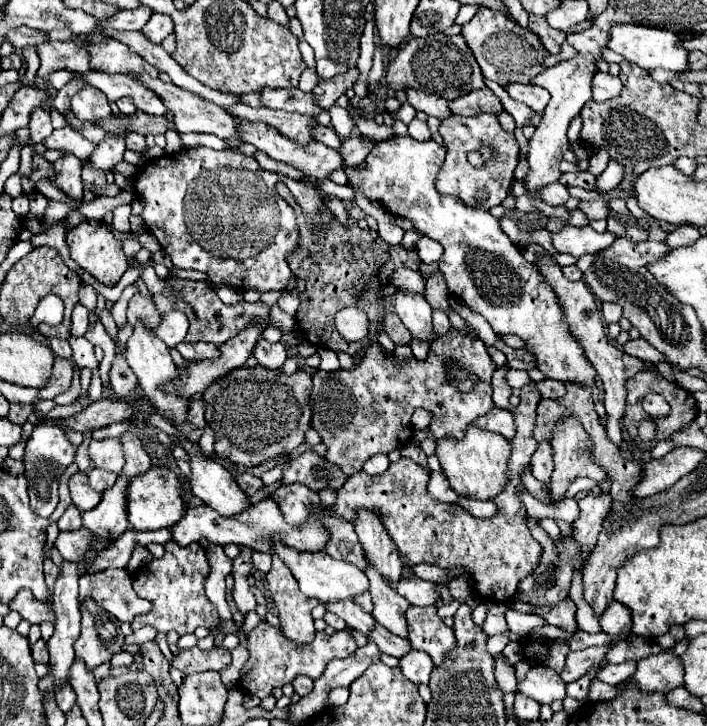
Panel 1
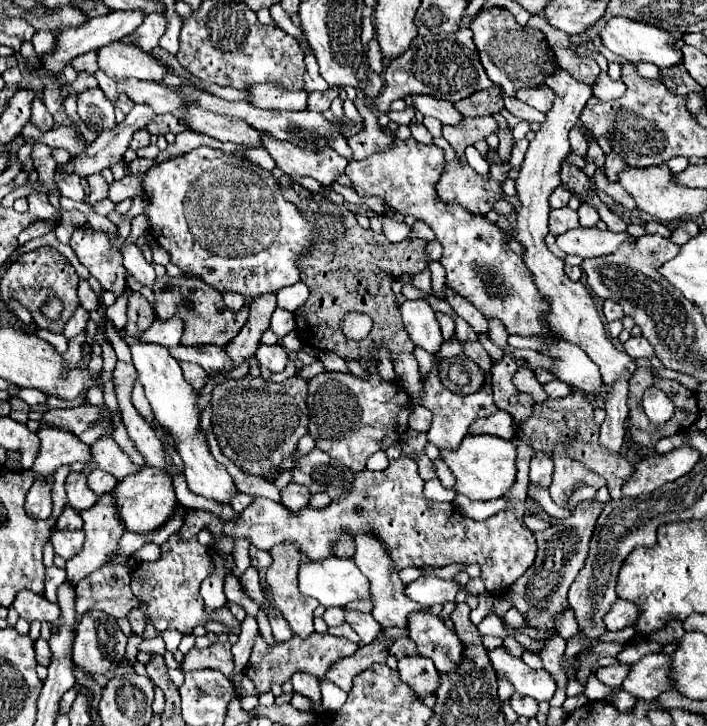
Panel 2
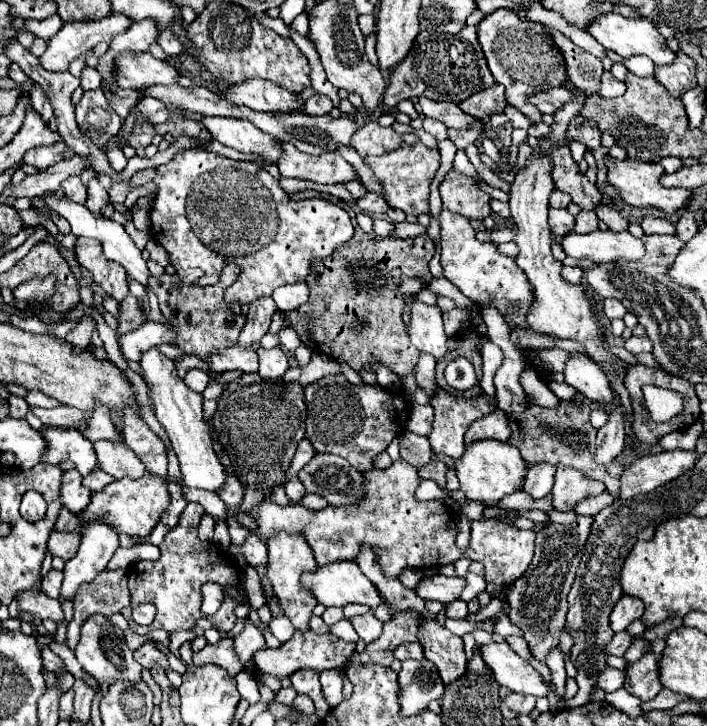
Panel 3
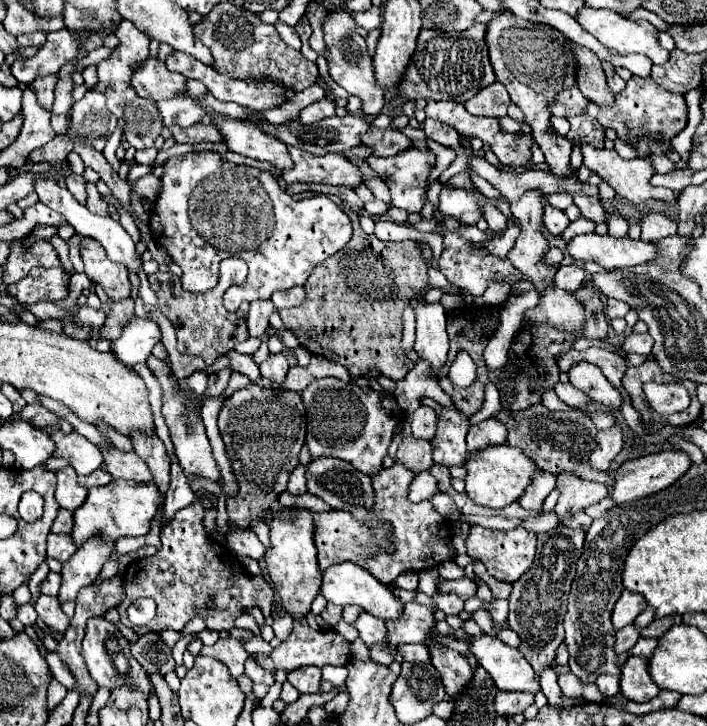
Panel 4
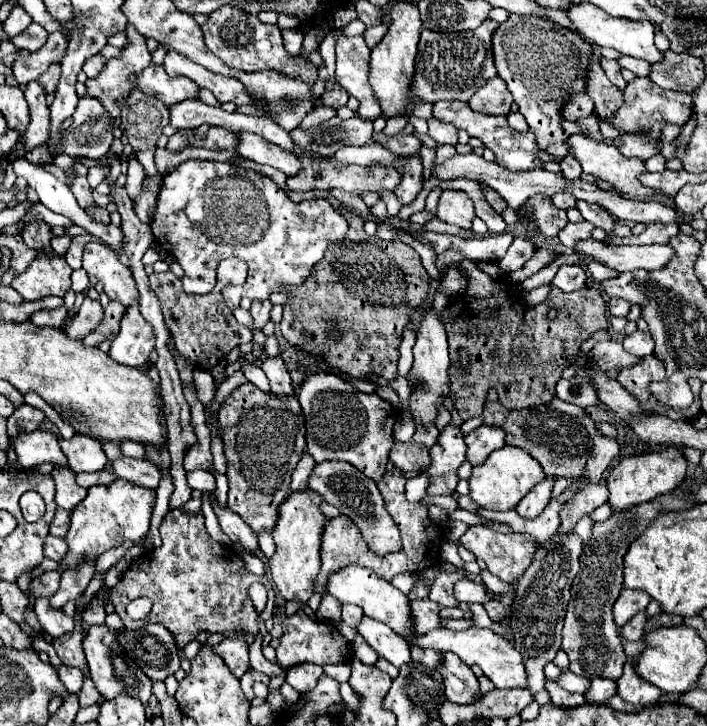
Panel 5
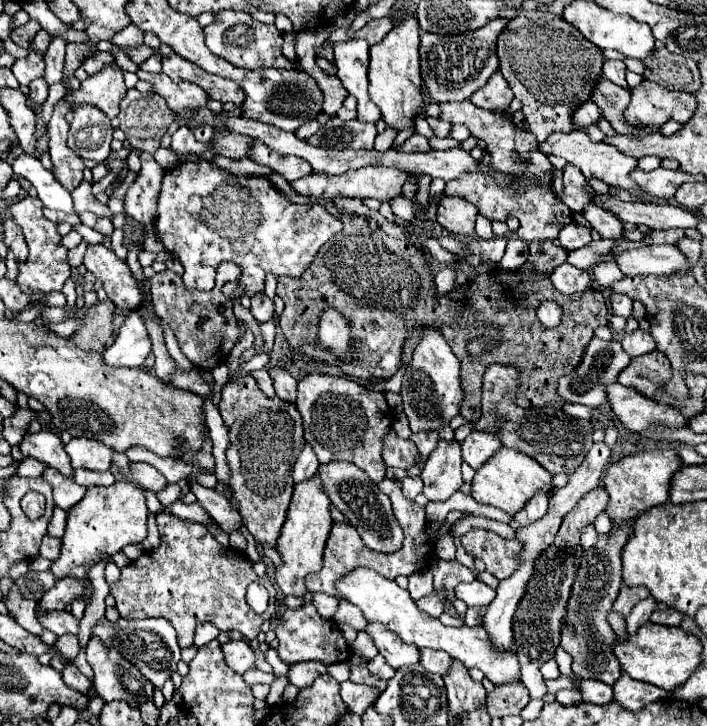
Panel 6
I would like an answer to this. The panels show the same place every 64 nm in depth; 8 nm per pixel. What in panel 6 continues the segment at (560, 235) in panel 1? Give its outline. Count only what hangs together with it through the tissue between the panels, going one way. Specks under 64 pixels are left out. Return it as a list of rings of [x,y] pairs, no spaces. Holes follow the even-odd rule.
[[[642,246],[624,252],[608,252],[626,276],[656,274],[668,276],[688,268],[688,260],[678,252],[676,246]]]

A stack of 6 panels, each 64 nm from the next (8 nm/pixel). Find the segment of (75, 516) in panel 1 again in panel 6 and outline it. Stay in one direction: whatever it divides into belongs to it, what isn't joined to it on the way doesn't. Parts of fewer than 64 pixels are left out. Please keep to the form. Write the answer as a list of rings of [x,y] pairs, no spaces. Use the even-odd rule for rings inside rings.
[[[54,508],[54,516],[48,524],[48,534],[54,536],[54,538],[62,538],[64,536],[64,528],[66,528],[66,518],[68,518],[68,512],[62,510],[62,508]]]

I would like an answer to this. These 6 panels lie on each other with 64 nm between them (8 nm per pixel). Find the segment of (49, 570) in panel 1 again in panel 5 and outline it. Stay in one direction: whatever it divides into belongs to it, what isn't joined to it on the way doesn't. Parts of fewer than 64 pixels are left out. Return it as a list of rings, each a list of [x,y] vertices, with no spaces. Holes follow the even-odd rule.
[[[46,572],[44,576],[40,576],[32,582],[32,594],[36,598],[40,598],[40,596],[50,598],[56,594],[58,586],[60,586],[60,572]]]

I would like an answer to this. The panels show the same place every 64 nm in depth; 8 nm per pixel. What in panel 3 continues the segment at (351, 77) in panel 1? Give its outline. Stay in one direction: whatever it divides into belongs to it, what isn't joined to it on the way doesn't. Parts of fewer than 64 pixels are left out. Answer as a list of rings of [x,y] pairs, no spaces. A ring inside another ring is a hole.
[[[322,94],[310,96],[304,104],[304,112],[310,116],[322,116],[322,114],[328,114],[330,110],[332,110],[332,100]]]

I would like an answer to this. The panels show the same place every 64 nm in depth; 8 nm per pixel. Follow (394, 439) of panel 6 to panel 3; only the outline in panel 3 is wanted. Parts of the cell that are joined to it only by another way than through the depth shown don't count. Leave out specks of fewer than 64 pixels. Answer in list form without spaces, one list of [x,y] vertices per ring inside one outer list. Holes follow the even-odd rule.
[[[410,430],[400,436],[400,454],[402,454],[402,460],[408,460],[416,468],[432,460],[432,448],[428,444],[428,438],[418,436]]]

